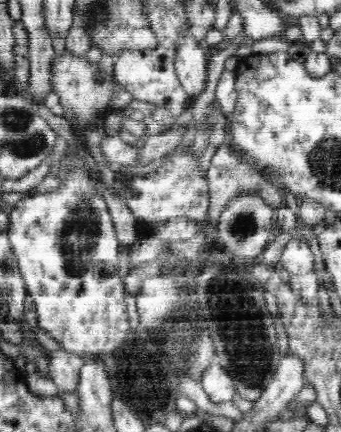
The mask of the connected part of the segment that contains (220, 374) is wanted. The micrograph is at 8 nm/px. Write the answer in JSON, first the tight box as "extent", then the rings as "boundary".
{"extent":[200,361,237,403],"boundary":[[[212,361],[200,380],[204,391],[214,403],[230,401],[237,396],[230,374],[218,361]]]}

